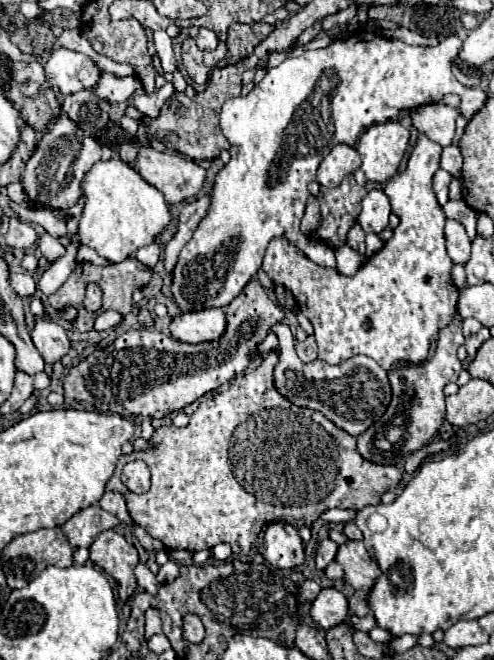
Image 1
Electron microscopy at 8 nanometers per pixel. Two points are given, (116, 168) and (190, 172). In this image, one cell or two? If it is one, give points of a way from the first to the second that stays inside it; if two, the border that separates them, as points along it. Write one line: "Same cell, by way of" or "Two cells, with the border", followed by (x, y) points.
Two cells, with the border (130, 164), (146, 183), (156, 187), (158, 191), (164, 194), (166, 201), (171, 207)

